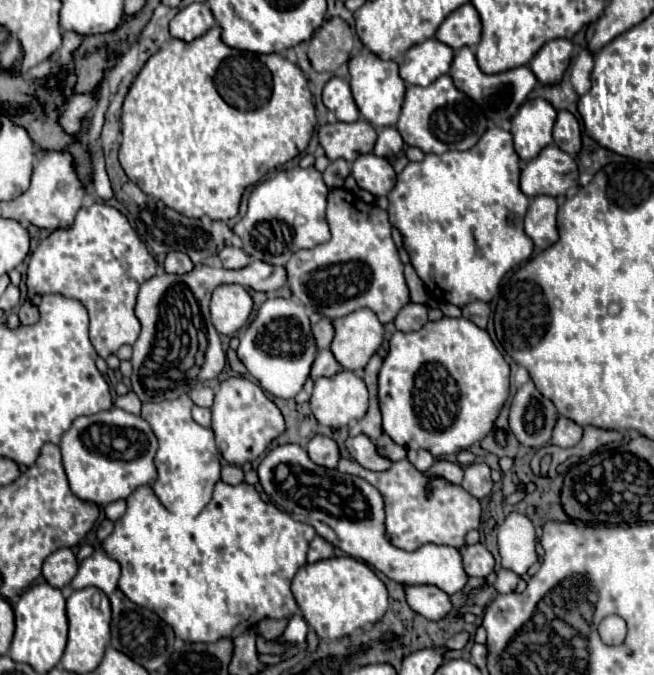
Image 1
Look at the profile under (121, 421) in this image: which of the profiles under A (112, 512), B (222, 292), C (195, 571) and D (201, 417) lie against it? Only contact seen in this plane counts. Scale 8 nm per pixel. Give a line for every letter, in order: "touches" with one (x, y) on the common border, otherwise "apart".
A: touches (113, 501)
B: apart
C: touches (136, 488)
D: apart

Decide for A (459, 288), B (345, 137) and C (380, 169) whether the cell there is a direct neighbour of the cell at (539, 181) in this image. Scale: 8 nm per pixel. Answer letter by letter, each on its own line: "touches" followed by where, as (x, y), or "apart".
A: touches (519, 184)
B: apart
C: apart

